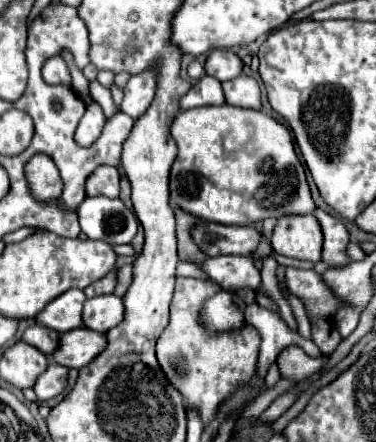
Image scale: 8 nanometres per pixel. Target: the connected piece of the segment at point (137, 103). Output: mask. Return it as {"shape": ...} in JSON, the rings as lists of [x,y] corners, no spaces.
{"shape":[[[147,69],[145,73],[131,77],[129,83],[125,85],[121,111],[133,119],[141,117],[155,97],[155,87],[157,87],[157,73],[153,73],[153,69]]]}

